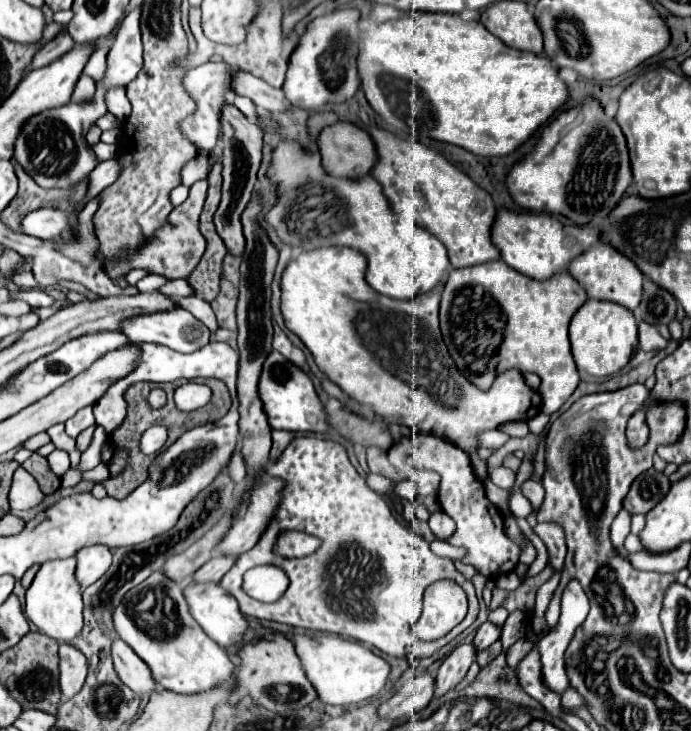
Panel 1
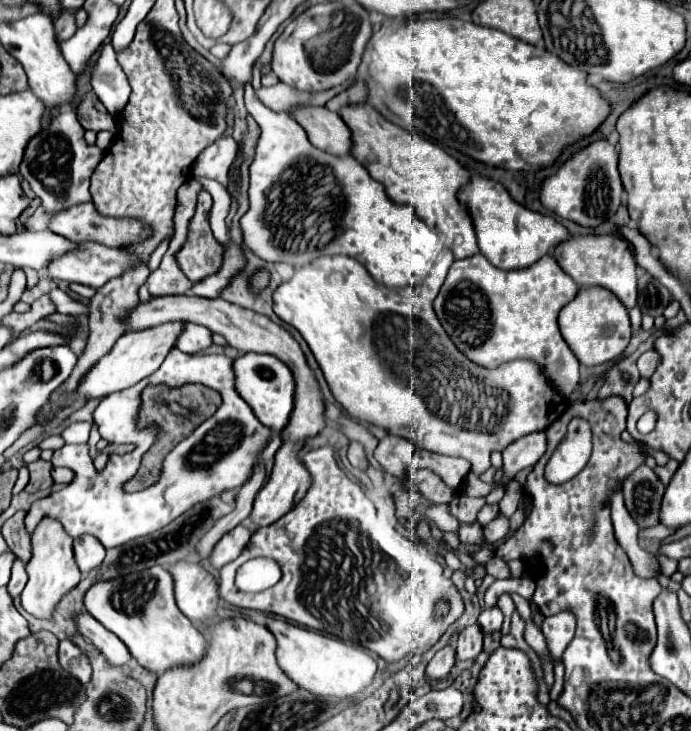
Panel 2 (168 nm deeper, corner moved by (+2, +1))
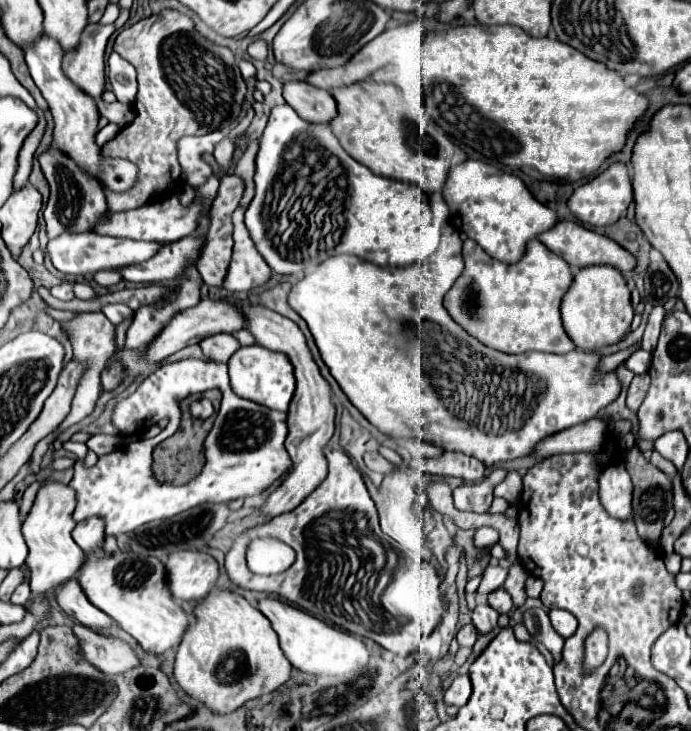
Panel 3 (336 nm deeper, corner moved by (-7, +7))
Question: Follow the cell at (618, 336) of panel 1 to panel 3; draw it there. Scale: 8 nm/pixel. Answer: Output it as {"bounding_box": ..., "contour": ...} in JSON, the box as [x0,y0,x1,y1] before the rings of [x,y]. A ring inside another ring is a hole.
{"bounding_box":[562,267,634,351],"contour":[[[586,267],[574,275],[572,287],[562,299],[562,323],[568,337],[582,351],[594,351],[604,345],[614,345],[630,331],[634,309],[630,289],[614,267]]]}

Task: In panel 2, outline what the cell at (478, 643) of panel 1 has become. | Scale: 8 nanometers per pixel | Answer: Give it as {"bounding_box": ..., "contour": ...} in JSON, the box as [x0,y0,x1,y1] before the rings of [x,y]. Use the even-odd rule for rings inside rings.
{"bounding_box":[477,607,503,633],"contour":[[[485,607],[485,609],[481,611],[477,623],[481,625],[481,629],[483,629],[485,633],[489,633],[489,631],[499,631],[499,629],[501,629],[501,623],[503,623],[503,613],[499,611],[499,607],[491,607],[491,609]]]}

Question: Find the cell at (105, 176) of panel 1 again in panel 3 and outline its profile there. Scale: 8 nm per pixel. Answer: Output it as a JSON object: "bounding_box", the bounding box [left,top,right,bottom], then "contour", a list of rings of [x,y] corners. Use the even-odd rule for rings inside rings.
{"bounding_box":[94,195,200,243],"contour":[[[170,195],[162,201],[156,203],[148,203],[144,207],[138,209],[130,209],[130,211],[108,211],[96,225],[94,225],[94,233],[98,235],[110,235],[110,237],[122,237],[122,239],[136,239],[136,241],[154,241],[154,243],[172,243],[178,241],[186,235],[192,235],[198,227],[198,213],[200,207],[196,203],[192,203],[188,209],[180,205],[176,195]]]}

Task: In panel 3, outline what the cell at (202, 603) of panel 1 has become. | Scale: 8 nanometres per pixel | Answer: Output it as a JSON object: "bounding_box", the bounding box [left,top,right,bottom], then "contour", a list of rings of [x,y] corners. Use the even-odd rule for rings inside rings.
{"bounding_box":[166,551,218,603],"contour":[[[178,551],[166,561],[168,587],[174,599],[198,603],[210,595],[218,579],[218,563],[202,551]]]}

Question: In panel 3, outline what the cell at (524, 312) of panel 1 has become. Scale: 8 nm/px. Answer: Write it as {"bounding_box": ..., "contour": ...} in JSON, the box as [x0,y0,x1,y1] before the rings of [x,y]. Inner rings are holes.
{"bounding_box":[444,239,574,353],"contour":[[[472,239],[464,241],[464,271],[458,277],[458,281],[452,285],[452,289],[446,293],[444,297],[444,307],[450,313],[450,317],[464,327],[464,331],[472,337],[476,337],[482,345],[502,351],[502,353],[526,353],[526,351],[544,351],[544,353],[570,353],[574,351],[574,343],[572,339],[566,335],[564,327],[562,327],[562,319],[560,319],[560,301],[566,295],[568,287],[574,281],[574,273],[570,269],[570,265],[554,255],[544,243],[540,243],[538,239],[528,243],[526,255],[514,263],[502,263],[490,255],[486,255],[486,251],[482,251],[482,247],[478,247],[478,243],[474,243]]]}

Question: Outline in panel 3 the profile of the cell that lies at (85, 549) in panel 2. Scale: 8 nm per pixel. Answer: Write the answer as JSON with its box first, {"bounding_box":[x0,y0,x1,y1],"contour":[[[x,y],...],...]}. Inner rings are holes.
{"bounding_box":[72,517,104,553],"contour":[[[90,517],[86,521],[80,521],[72,531],[74,541],[84,553],[94,553],[104,543],[104,521],[98,517]]]}

